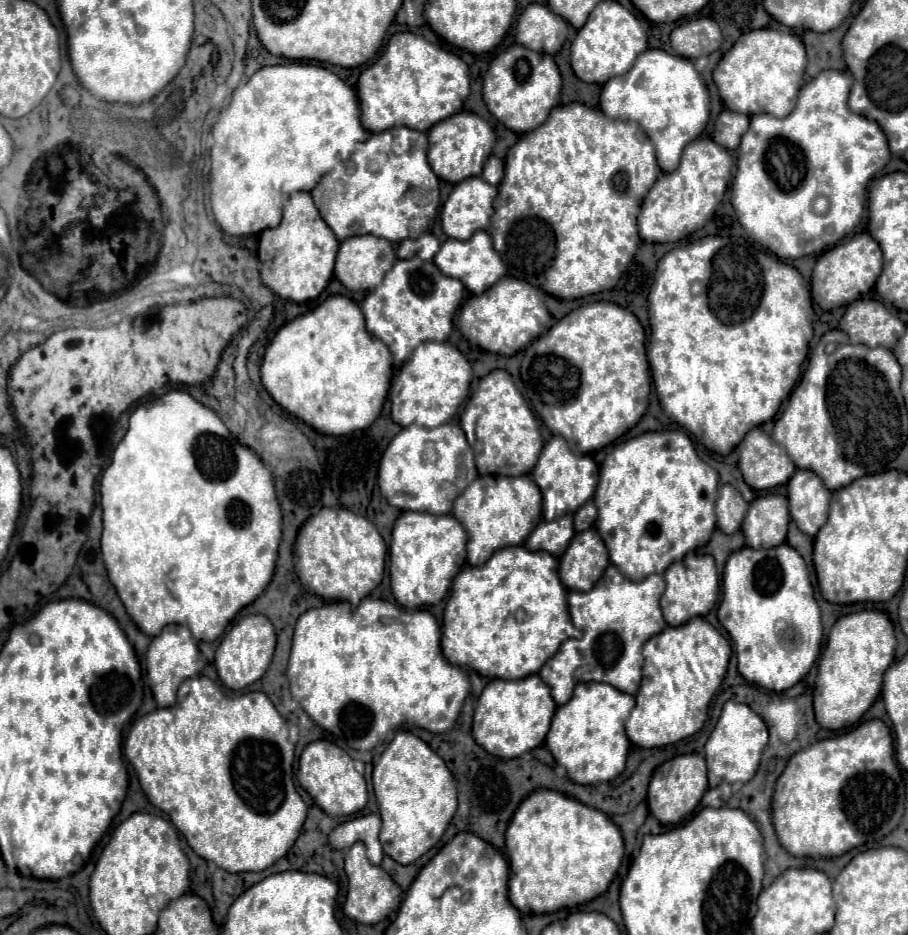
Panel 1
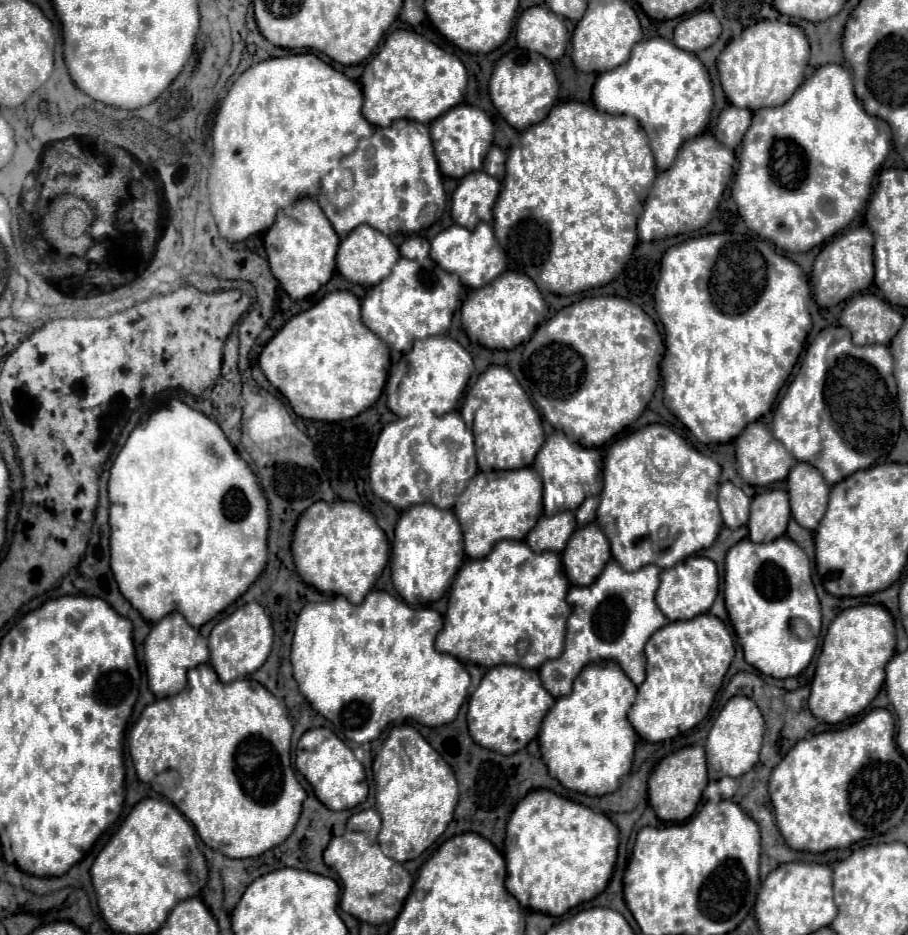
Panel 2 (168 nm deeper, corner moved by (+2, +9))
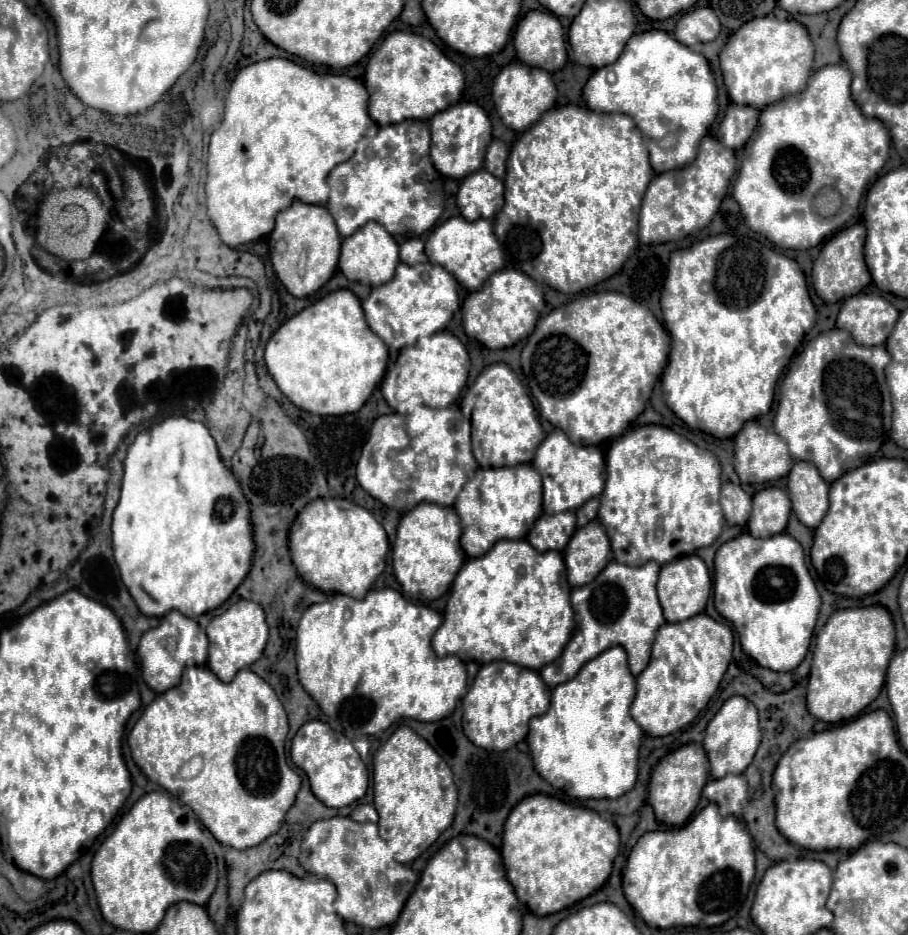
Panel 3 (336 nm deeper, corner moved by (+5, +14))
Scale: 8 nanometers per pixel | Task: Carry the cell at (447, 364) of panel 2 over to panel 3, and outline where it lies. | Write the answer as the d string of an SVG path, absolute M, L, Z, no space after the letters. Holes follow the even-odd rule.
M439 331L429 337L421 337L413 347L405 347L396 361L390 363L381 383L381 393L391 409L405 413L409 397L421 397L427 407L449 407L467 383L469 353L463 343L449 331Z

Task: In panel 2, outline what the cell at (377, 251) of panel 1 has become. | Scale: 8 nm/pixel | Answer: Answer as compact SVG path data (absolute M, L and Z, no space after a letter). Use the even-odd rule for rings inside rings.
M358 226L340 242L336 268L352 284L374 286L374 282L380 282L382 278L386 278L386 274L390 274L390 266L394 266L398 258L400 258L398 248L386 234L374 230L372 226Z

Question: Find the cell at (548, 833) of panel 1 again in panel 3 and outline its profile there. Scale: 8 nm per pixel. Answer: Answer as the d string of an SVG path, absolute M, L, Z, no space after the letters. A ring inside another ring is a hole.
M537 793L525 797L523 801L519 801L519 805L515 805L511 817L507 817L505 821L503 845L501 845L505 873L511 885L515 885L519 901L523 901L537 917L545 917L561 909L567 909L577 901L589 897L593 891L597 891L609 879L617 853L619 853L619 831L613 823L601 819L599 813L591 809L573 807L547 795Z

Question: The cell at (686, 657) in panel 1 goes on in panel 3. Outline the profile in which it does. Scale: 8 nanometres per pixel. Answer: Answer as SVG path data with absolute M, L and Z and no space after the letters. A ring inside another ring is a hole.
M699 613L681 623L665 623L653 645L651 661L637 677L631 717L653 737L663 737L691 723L719 689L733 651L733 631Z

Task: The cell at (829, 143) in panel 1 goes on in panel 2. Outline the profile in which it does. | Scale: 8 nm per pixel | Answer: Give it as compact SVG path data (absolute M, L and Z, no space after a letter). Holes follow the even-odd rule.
M820 66L794 92L790 102L778 108L754 112L750 130L742 140L732 198L746 226L786 252L808 252L832 240L863 211L872 182L890 152L890 126L870 116L854 96L852 74L846 66Z

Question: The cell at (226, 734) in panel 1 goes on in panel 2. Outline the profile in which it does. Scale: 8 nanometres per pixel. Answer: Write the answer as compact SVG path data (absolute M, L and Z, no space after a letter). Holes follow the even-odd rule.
M202 664L202 666L196 666L188 672L188 682L186 682L182 692L178 692L176 696L170 696L170 698L156 700L142 710L138 722L130 730L128 748L130 748L130 756L134 760L134 768L138 768L138 778L142 782L154 784L156 778L168 770L174 770L178 774L176 786L152 786L152 788L156 792L160 792L162 796L166 796L196 826L196 832L206 846L222 852L228 858L256 858L256 856L264 854L266 850L276 848L278 844L282 844L292 834L292 830L300 818L300 812L302 812L302 802L306 800L306 792L300 786L300 782L296 780L296 774L290 766L290 738L292 738L292 724L286 718L284 708L260 682L256 682L256 680L234 680L234 682L224 684L218 680L218 676L210 664Z

